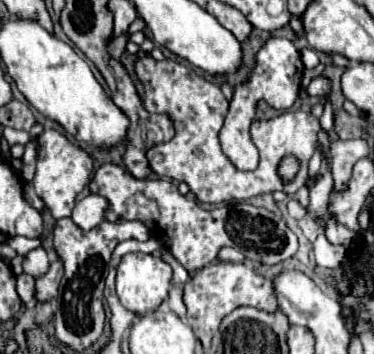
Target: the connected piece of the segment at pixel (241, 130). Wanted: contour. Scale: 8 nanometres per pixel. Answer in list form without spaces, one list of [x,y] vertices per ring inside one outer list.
[[[269,38],[259,48],[259,52],[255,54],[255,68],[253,68],[251,76],[247,78],[247,82],[237,84],[233,88],[229,114],[227,114],[225,124],[221,128],[221,134],[219,134],[221,148],[223,148],[225,156],[239,170],[255,170],[257,162],[259,162],[257,148],[255,148],[255,144],[251,142],[251,136],[249,136],[249,126],[251,126],[251,120],[255,118],[257,102],[259,100],[267,100],[267,104],[271,108],[289,110],[295,104],[295,100],[299,98],[301,78],[303,78],[301,54],[299,54],[299,50],[295,48],[295,44],[291,40],[287,40],[287,38]]]

